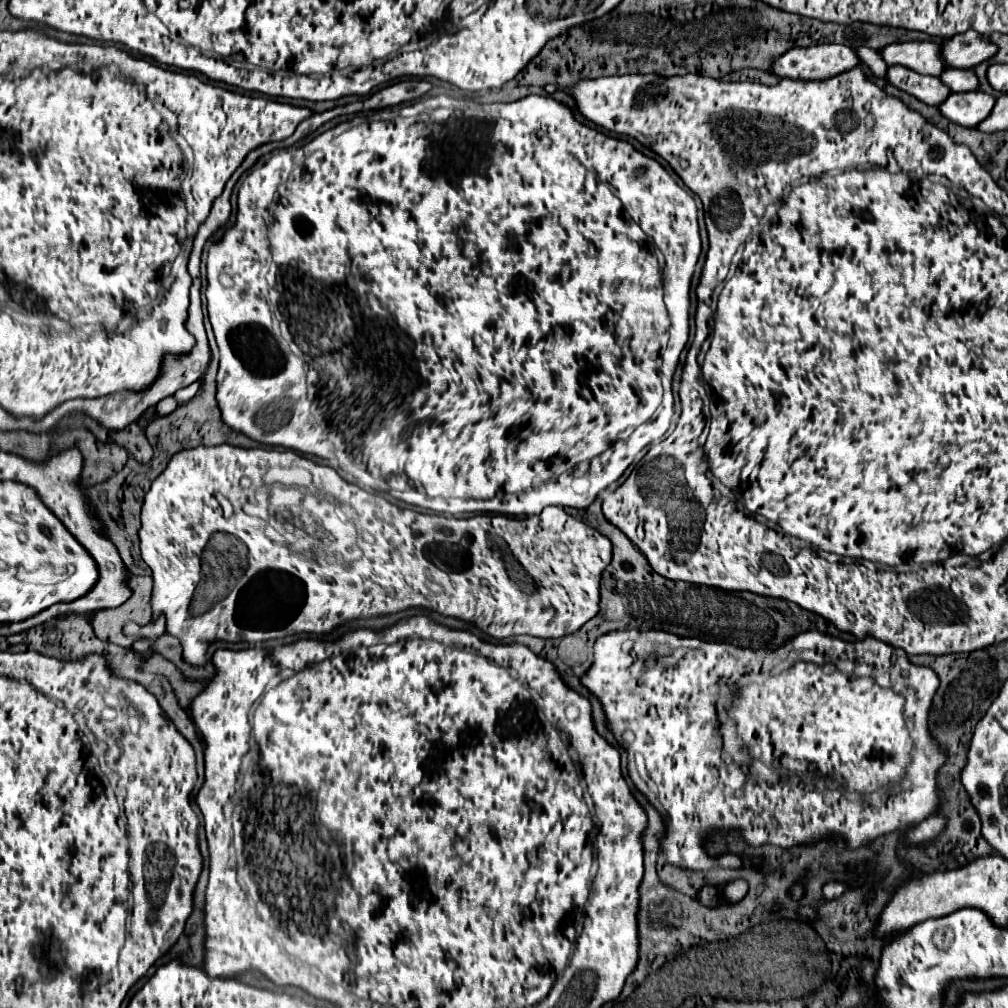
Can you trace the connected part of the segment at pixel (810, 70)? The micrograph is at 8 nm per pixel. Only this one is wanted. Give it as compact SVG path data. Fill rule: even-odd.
M816 45L808 49L790 49L784 57L776 59L772 73L788 79L830 79L860 63L854 49L846 45Z

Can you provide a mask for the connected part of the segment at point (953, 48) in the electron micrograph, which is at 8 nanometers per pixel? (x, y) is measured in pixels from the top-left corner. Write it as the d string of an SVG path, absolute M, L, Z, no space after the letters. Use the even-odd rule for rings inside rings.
M966 31L946 39L942 45L942 53L944 61L948 61L950 67L972 69L992 59L998 53L998 47L990 41L988 35L980 35L978 31Z

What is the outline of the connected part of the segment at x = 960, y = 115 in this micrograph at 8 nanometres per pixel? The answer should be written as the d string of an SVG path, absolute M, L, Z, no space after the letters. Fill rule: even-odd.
M982 91L952 93L938 109L944 113L944 117L962 127L976 127L990 115L994 101L996 99L992 95Z

